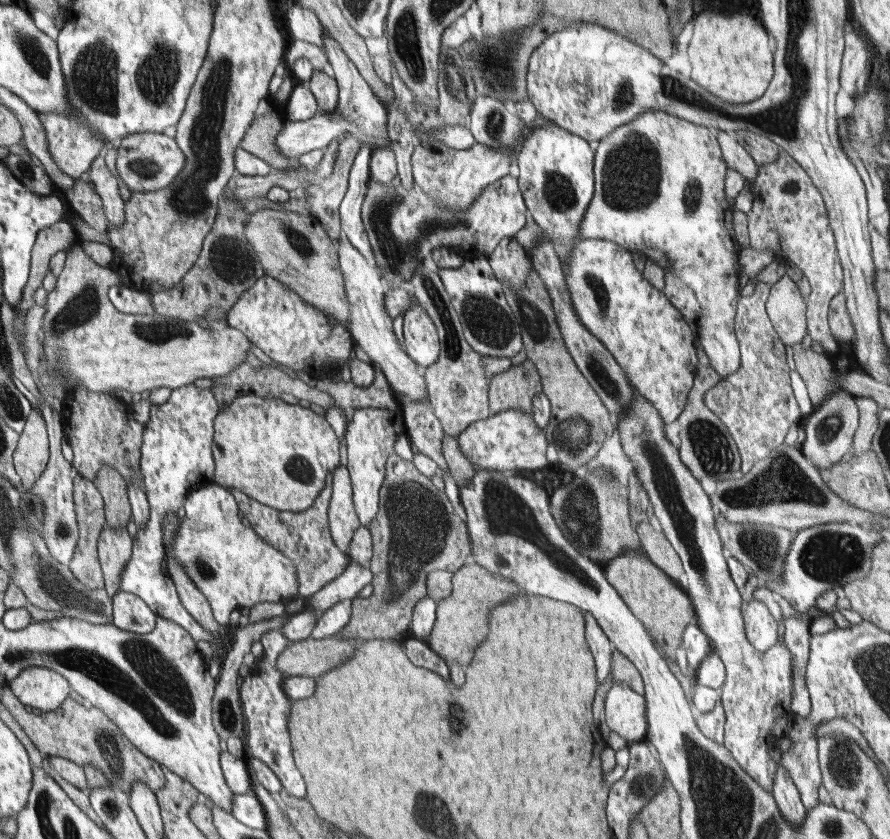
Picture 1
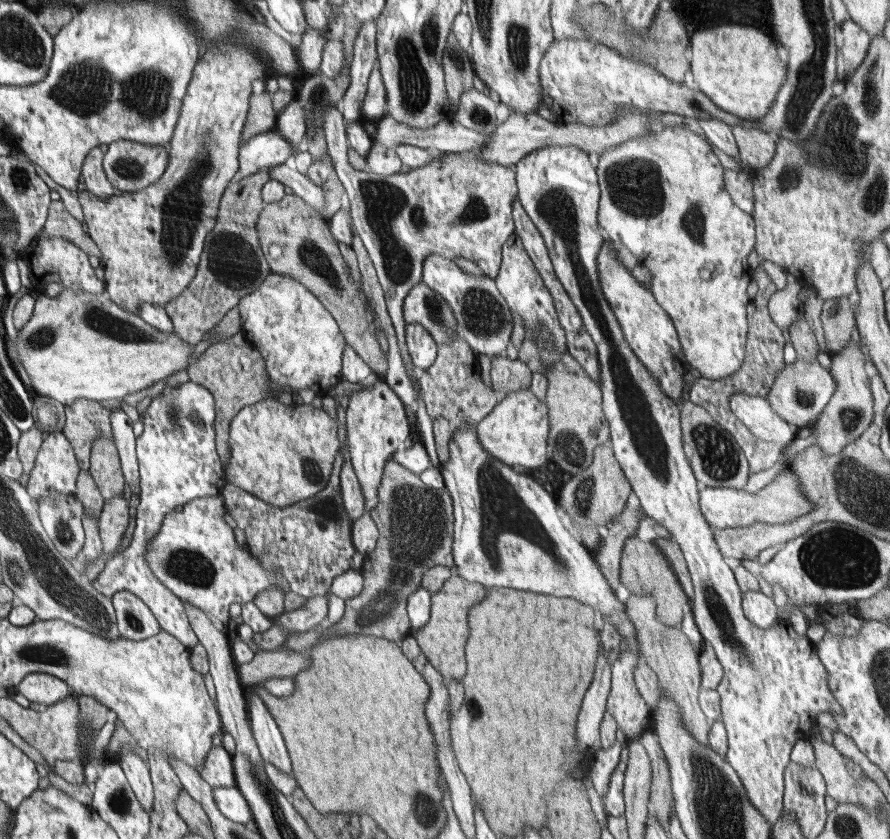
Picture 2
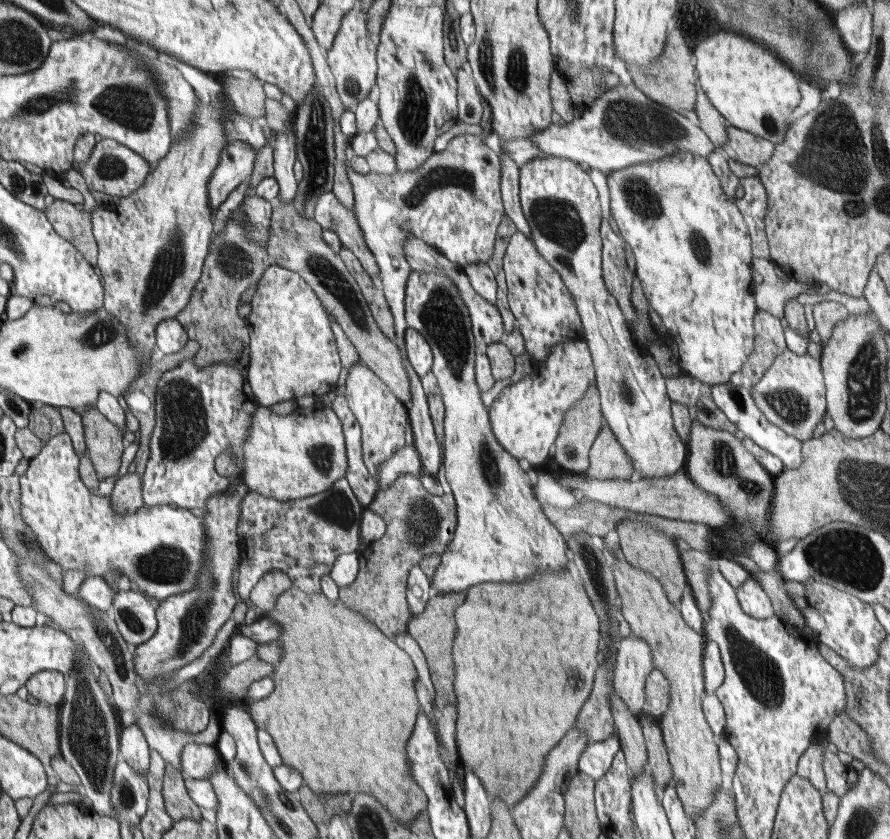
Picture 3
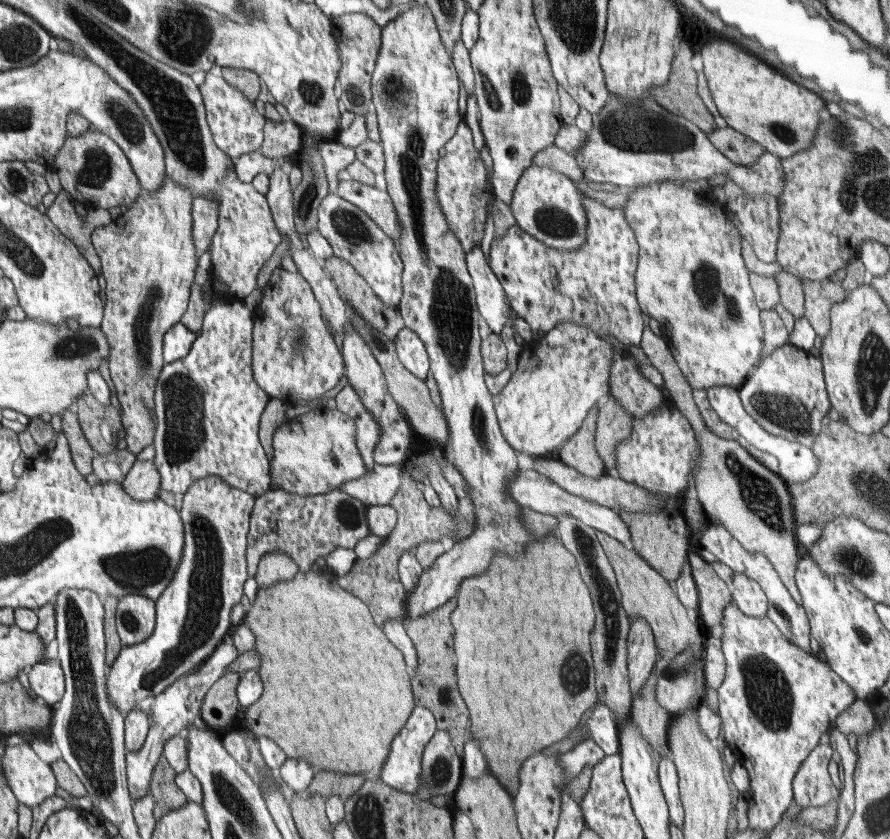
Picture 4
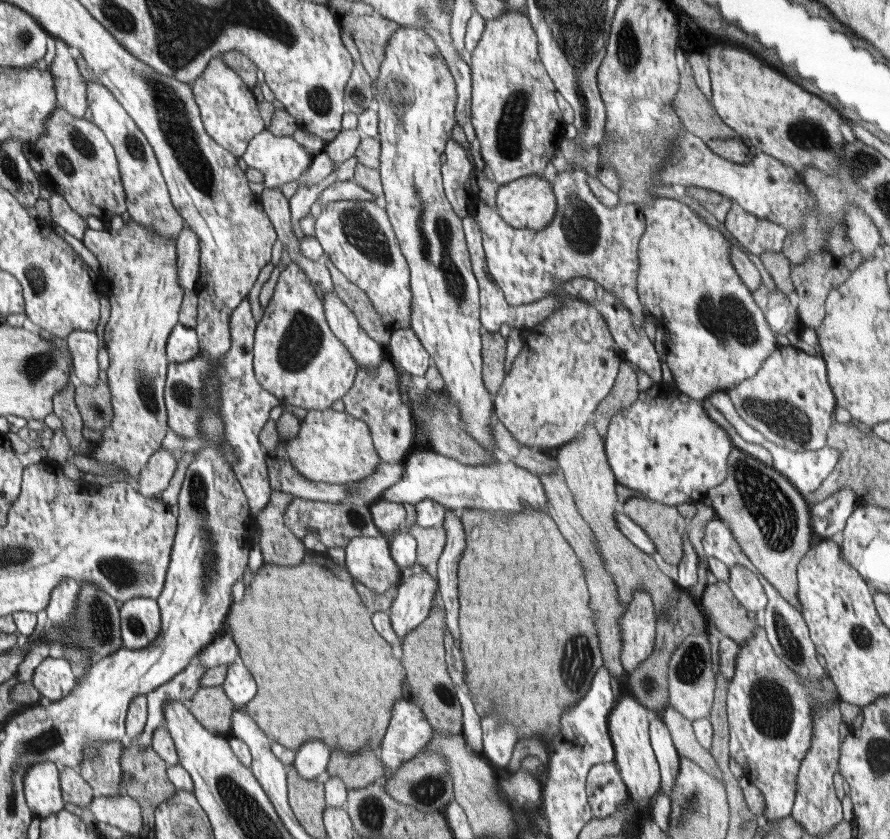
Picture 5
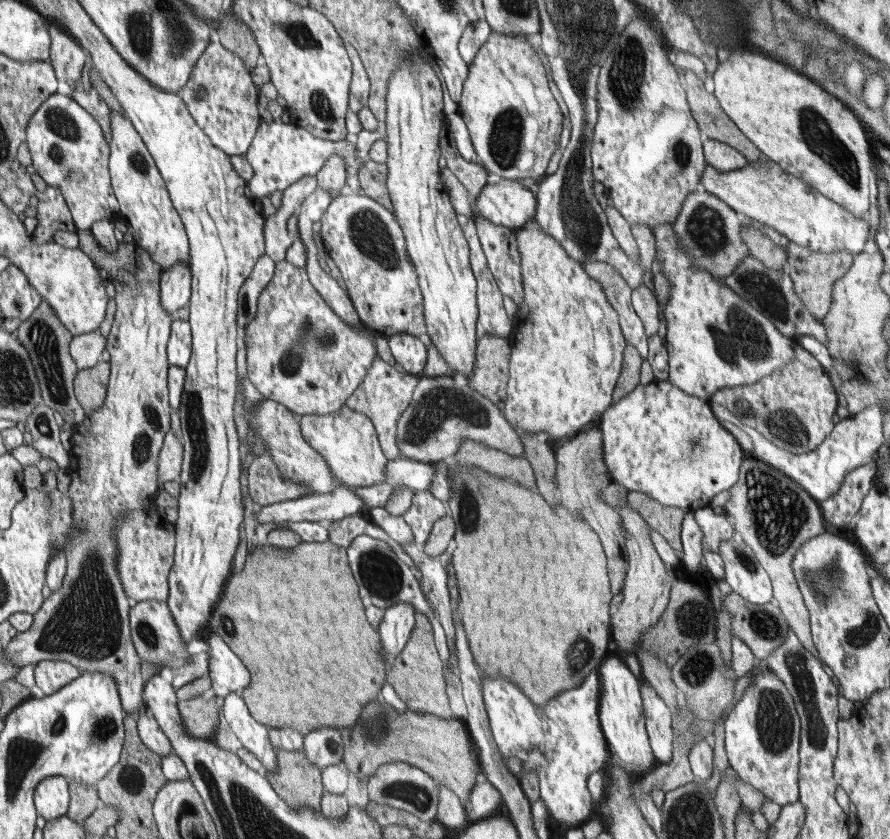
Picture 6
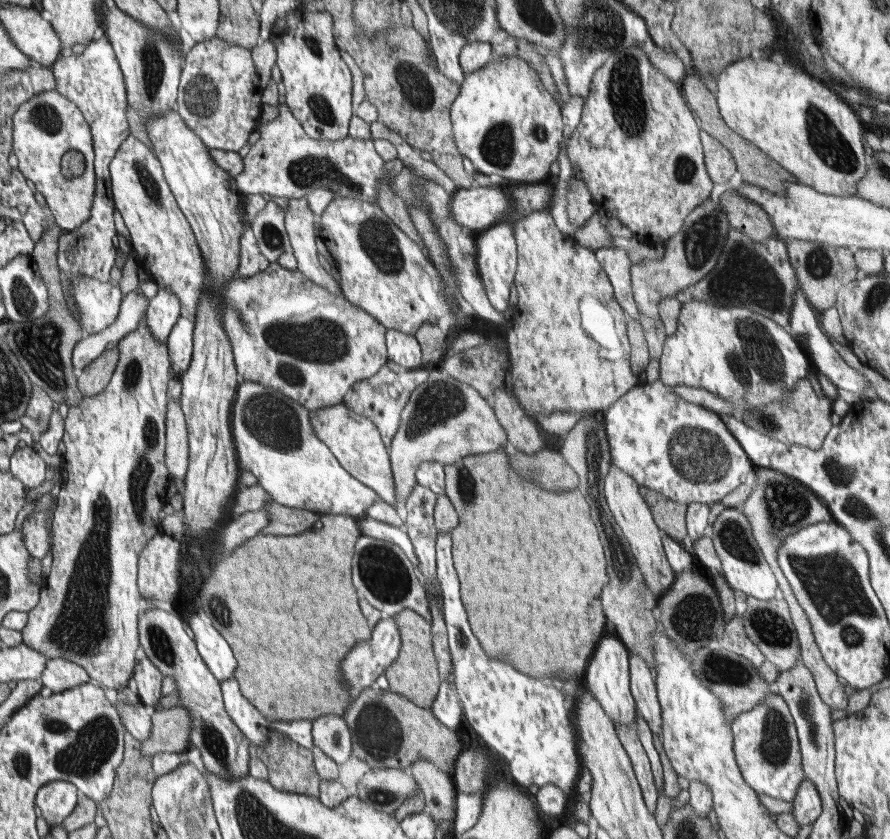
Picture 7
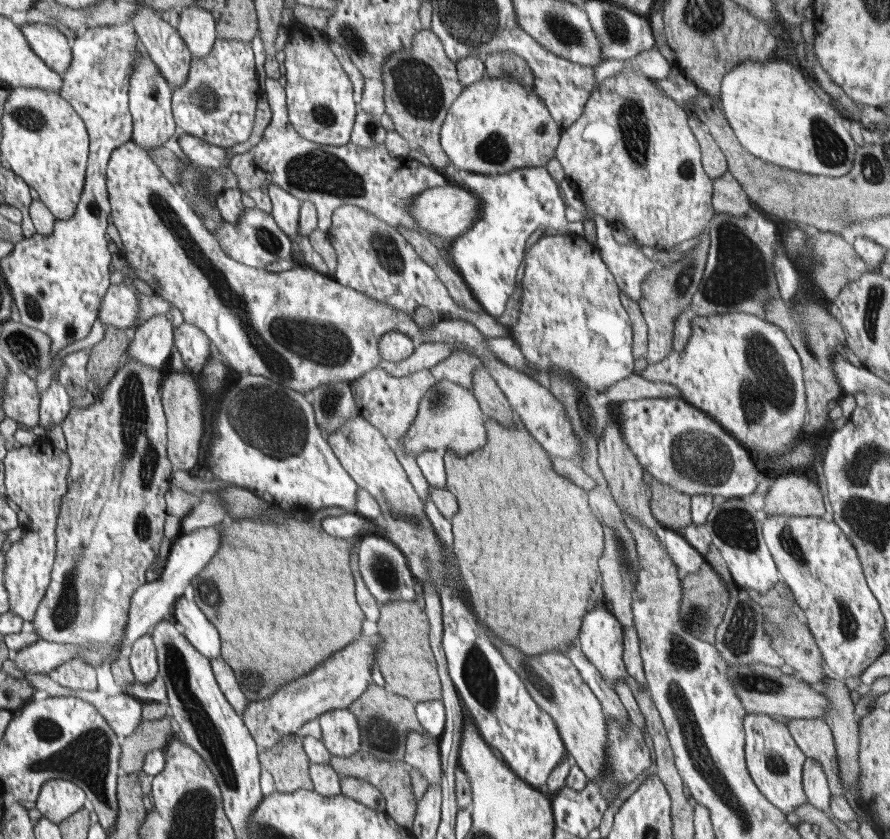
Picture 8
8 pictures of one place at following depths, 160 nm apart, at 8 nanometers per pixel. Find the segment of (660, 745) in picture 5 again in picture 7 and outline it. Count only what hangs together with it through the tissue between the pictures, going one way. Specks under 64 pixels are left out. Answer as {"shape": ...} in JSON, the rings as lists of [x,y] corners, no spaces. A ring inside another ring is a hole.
{"shape":[[[629,653],[629,675],[632,697],[639,715],[650,732],[662,736],[662,708],[658,700],[654,674],[647,662],[636,653]]]}

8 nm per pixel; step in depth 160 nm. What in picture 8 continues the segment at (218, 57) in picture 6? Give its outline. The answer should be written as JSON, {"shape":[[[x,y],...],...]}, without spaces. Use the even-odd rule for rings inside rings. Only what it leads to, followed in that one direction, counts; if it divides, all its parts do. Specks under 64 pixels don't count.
{"shape":[[[218,37],[206,58],[192,56],[187,81],[172,91],[171,107],[178,131],[222,148],[248,140],[258,102],[258,77],[251,43]]]}

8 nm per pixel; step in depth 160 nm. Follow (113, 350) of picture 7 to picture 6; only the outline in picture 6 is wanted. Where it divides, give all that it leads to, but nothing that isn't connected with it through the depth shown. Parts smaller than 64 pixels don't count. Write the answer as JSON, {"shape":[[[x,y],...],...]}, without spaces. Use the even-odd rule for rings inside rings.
{"shape":[[[106,358],[92,369],[78,370],[74,382],[75,395],[87,414],[94,414],[104,404],[110,371],[110,364]]]}

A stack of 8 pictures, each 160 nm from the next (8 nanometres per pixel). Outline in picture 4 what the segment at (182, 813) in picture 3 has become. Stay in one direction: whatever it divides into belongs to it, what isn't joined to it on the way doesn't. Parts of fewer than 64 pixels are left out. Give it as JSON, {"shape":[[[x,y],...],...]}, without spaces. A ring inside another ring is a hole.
{"shape":[[[162,756],[152,772],[152,780],[147,788],[147,794],[155,798],[154,818],[159,819],[163,814],[187,803],[186,795],[175,783],[176,776],[168,760]]]}

